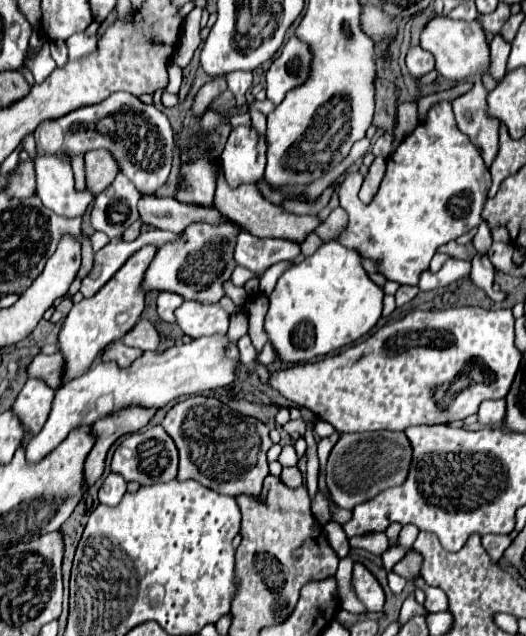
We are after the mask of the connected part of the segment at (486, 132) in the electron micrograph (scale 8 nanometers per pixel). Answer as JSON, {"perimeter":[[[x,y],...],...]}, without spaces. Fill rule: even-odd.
{"perimeter":[[[478,80],[470,92],[458,96],[452,104],[456,126],[462,134],[466,134],[478,148],[480,154],[490,168],[492,160],[498,154],[498,128],[500,124],[494,118],[486,118],[482,114],[482,106],[486,106],[486,88]]]}

